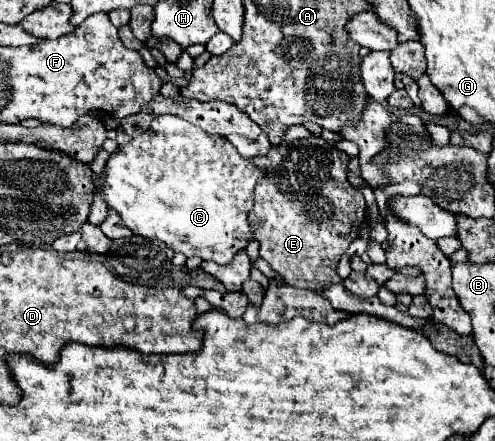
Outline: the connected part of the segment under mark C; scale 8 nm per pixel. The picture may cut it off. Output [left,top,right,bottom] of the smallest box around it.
[97,115,263,265]

